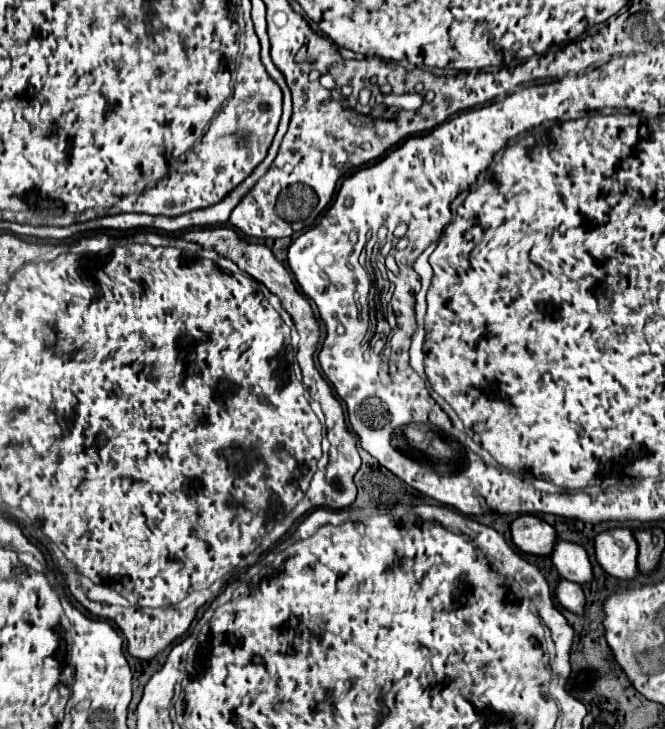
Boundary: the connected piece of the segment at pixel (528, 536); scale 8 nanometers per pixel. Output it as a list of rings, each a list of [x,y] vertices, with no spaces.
[[[520,516],[510,524],[512,542],[518,550],[526,554],[546,556],[552,550],[552,540],[556,540],[554,528],[538,516]]]

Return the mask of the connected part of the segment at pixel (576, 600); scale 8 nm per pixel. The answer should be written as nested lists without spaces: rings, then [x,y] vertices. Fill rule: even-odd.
[[[560,578],[560,580],[556,582],[554,596],[556,596],[556,600],[558,600],[566,610],[576,612],[576,614],[582,614],[582,612],[584,612],[584,594],[582,594],[580,584],[574,584],[574,582],[570,582],[570,580]]]

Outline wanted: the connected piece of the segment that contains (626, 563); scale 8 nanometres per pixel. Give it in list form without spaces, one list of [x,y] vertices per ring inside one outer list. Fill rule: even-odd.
[[[608,528],[594,538],[596,560],[612,576],[630,580],[636,576],[638,544],[628,528]]]

